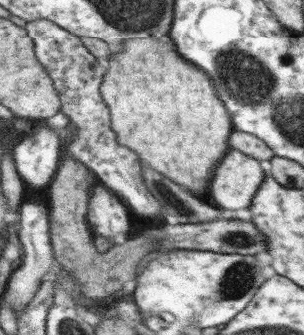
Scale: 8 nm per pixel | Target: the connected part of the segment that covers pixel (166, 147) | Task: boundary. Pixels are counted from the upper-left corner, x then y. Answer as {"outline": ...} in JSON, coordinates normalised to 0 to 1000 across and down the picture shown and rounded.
{"outline":[[[549,104],[526,107],[526,113],[487,110],[401,119],[401,131],[395,134],[401,134],[401,149],[395,149],[388,161],[365,152],[362,167],[355,167],[355,206],[339,227],[336,257],[326,263],[342,313],[352,313],[368,397],[378,400],[388,430],[434,448],[434,454],[447,454],[447,466],[461,472],[461,484],[480,484],[500,507],[513,507],[520,519],[559,531],[572,549],[612,555],[605,567],[618,567],[625,579],[664,585],[664,579],[678,573],[678,555],[684,555],[684,543],[691,543],[691,531],[697,531],[697,513],[704,513],[717,478],[724,478],[724,472],[743,460],[743,448],[750,448],[753,430],[743,430],[743,418],[757,418],[750,409],[757,352],[750,352],[750,334],[737,325],[737,316],[724,316],[724,299],[704,287],[704,257],[697,257],[691,233],[684,233],[664,209],[605,179],[605,173],[579,155],[572,125],[566,125]]]}

